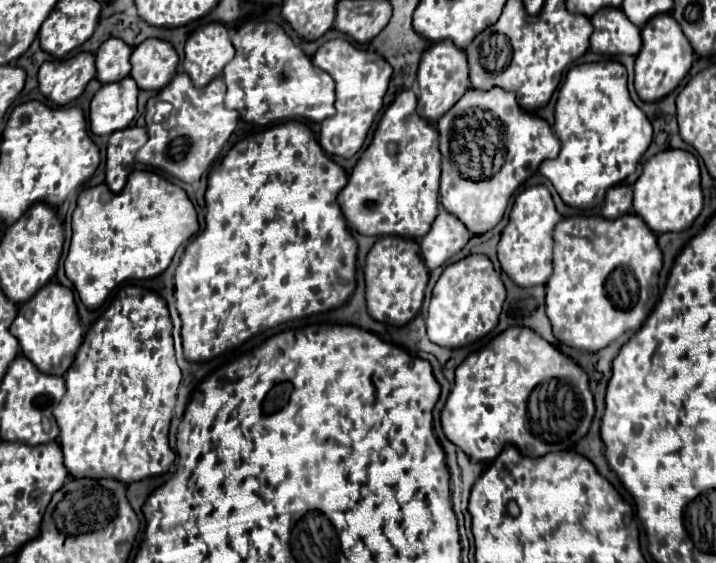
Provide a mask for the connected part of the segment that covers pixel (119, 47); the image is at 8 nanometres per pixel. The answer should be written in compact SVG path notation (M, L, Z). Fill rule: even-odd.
M108 38L96 52L96 78L102 84L120 82L130 74L132 48L120 38Z

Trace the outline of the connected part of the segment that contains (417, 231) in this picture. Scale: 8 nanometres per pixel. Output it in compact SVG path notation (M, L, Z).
M404 90L386 108L370 146L364 150L356 168L350 174L346 188L338 194L340 208L356 232L364 236L404 236L422 238L436 214L438 214L438 184L440 184L440 150L438 150L438 130L418 116L416 96L412 90Z

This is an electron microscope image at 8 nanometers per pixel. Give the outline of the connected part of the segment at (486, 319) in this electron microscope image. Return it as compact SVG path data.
M472 254L450 264L444 268L432 292L426 318L428 338L434 344L446 348L460 348L472 344L482 336L486 336L490 330L494 330L504 300L506 300L506 288L488 256Z

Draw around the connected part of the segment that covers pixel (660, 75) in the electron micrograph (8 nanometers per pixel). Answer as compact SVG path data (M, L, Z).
M658 14L642 28L642 50L636 56L636 76L634 76L634 88L640 100L644 102L656 102L668 96L688 74L694 62L694 50L684 38L684 32L680 30L680 24L672 18L672 14Z

